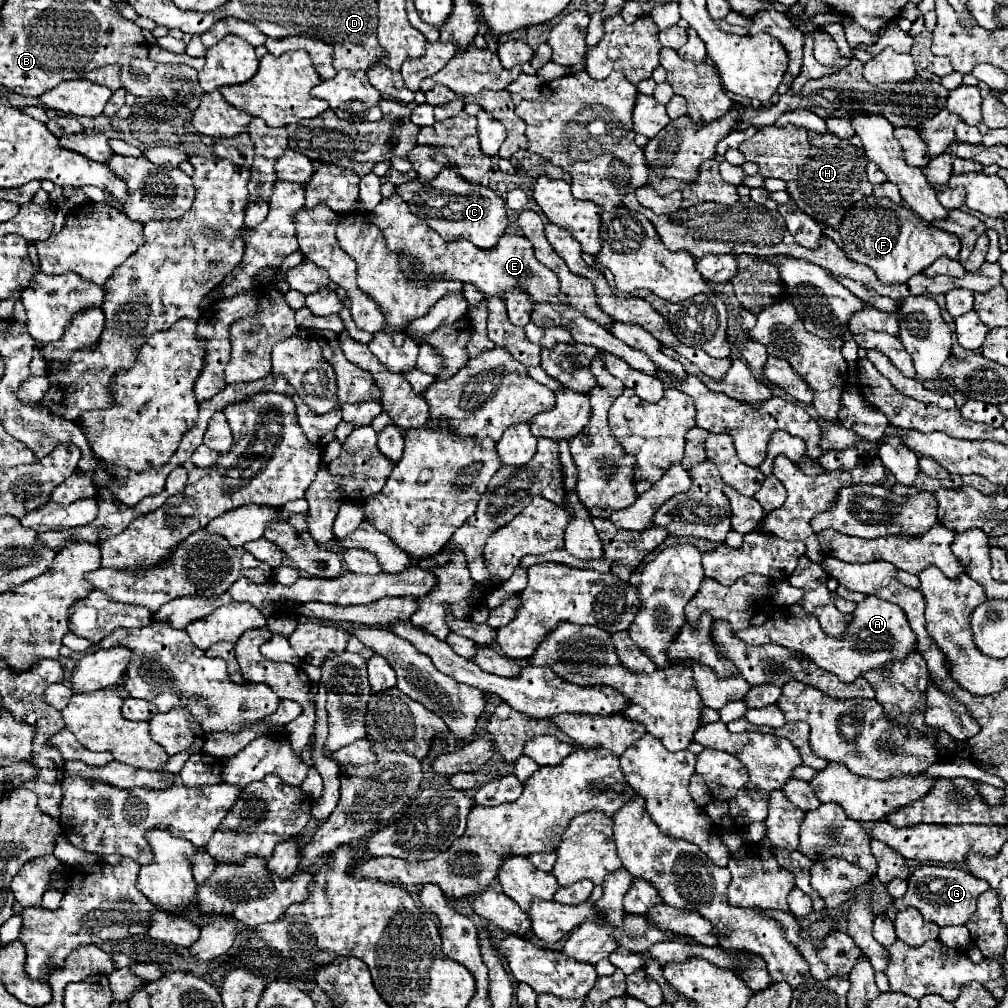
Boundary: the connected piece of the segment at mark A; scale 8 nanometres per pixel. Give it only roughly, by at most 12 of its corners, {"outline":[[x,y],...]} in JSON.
{"outline":[[867,597],[847,637],[827,637],[799,603],[737,631],[783,645],[851,683],[913,651],[895,603]]}

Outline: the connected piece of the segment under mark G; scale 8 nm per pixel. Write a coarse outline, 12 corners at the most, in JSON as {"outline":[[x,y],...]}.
{"outline":[[915,869],[897,909],[965,925],[989,883],[963,869]]}

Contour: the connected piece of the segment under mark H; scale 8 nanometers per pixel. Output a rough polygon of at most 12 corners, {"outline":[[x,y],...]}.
{"outline":[[803,127],[739,145],[759,175],[839,229],[869,197],[863,149]]}

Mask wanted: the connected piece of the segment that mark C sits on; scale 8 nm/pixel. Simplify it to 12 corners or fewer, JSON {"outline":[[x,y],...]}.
{"outline":[[445,169],[397,195],[445,241],[493,249],[505,199]]}

